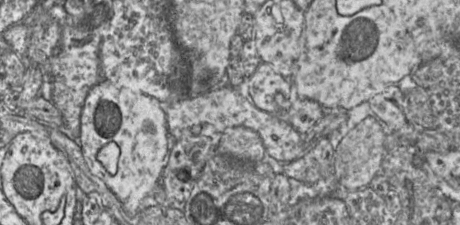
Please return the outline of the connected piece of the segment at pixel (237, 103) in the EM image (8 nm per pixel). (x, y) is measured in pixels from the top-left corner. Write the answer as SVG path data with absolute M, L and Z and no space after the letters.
M229 84L196 97L185 97L166 106L167 126L174 141L181 137L208 136L217 138L226 129L243 126L256 131L264 144L266 159L273 158L285 165L301 158L304 152L303 135L285 120L287 110L280 114L270 114L258 109Z

